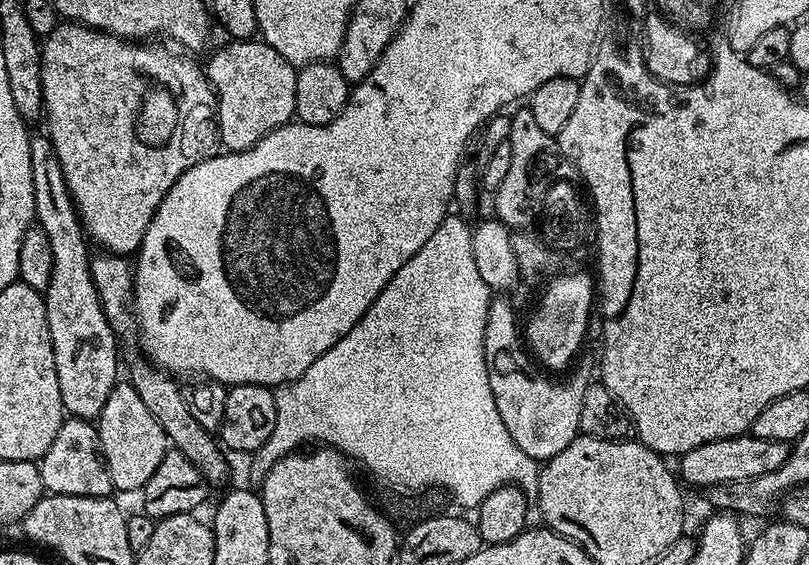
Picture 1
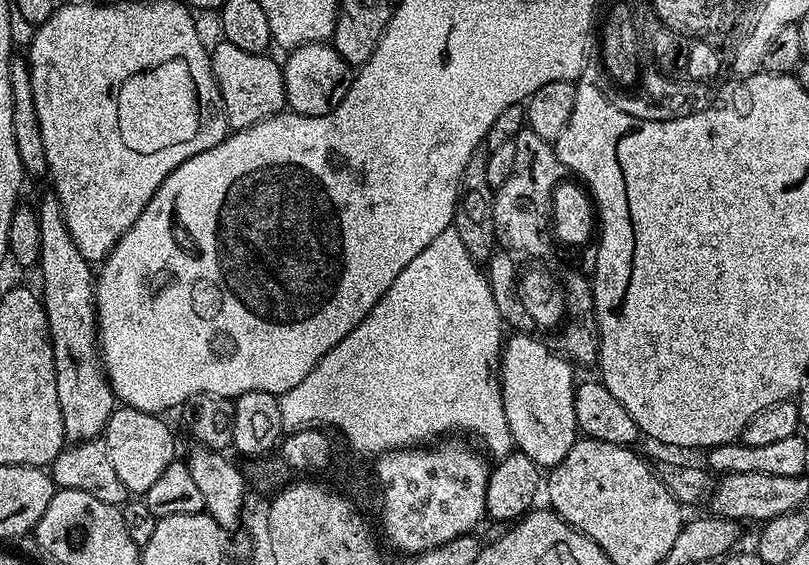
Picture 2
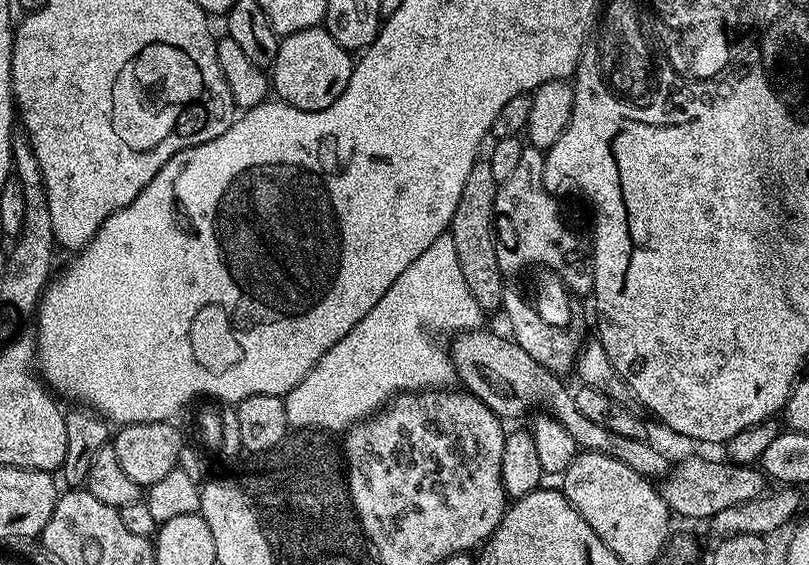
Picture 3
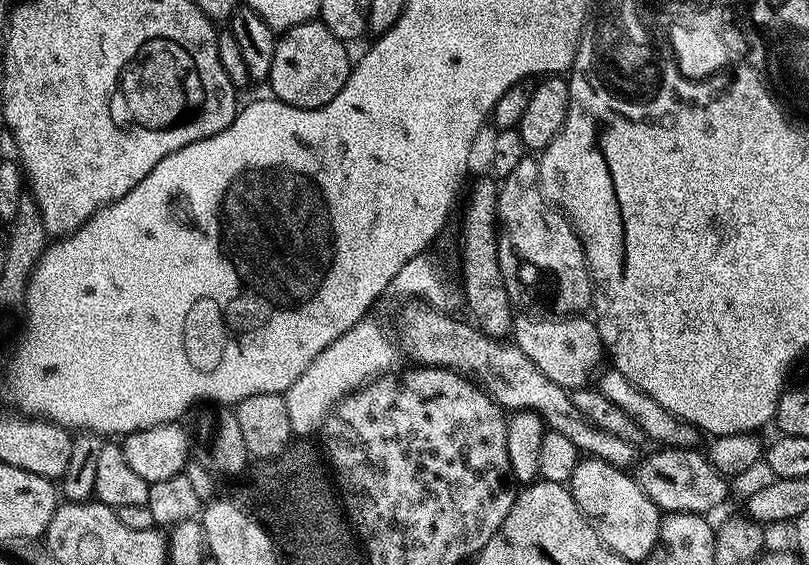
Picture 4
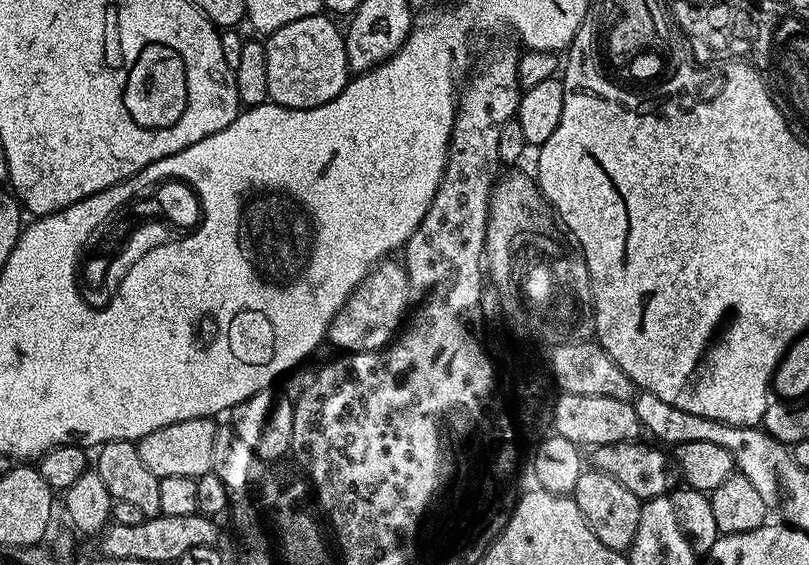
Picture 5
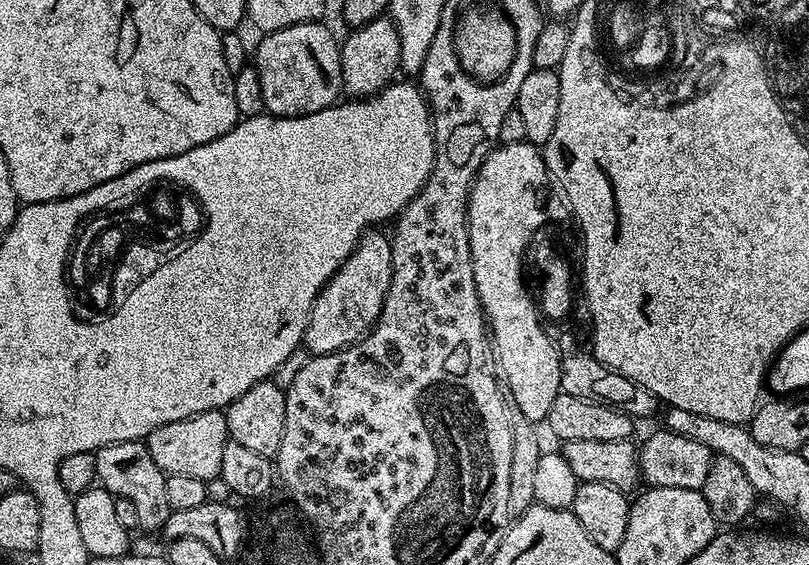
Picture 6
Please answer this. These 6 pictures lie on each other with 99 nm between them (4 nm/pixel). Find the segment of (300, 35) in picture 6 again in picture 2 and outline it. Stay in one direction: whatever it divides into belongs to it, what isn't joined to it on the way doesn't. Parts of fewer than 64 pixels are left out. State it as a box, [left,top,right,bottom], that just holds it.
[283,43,354,116]

